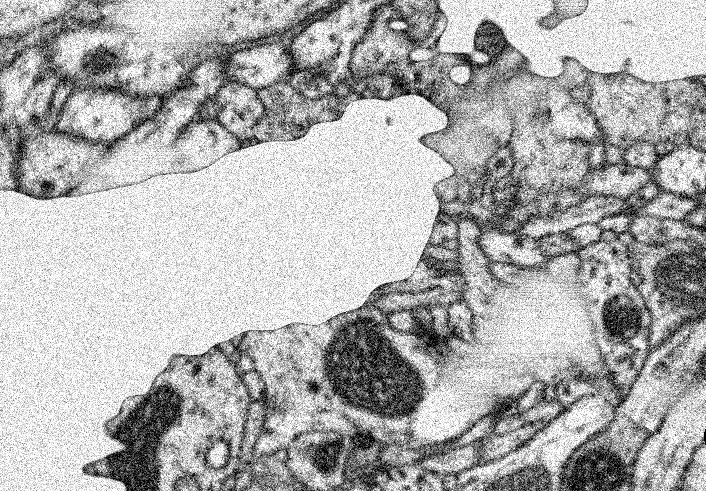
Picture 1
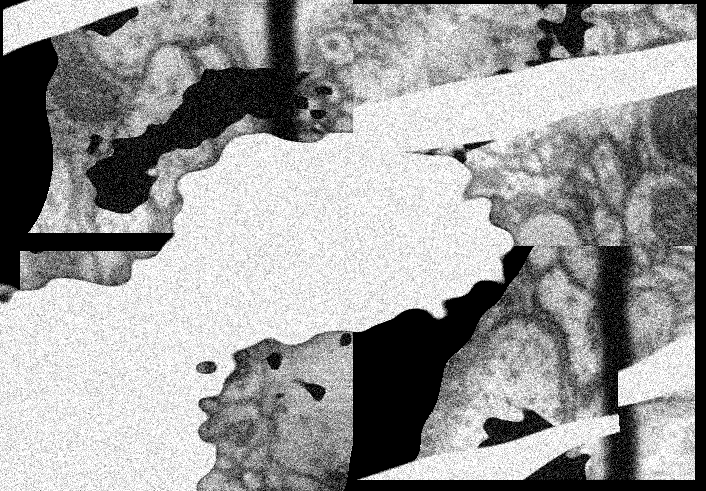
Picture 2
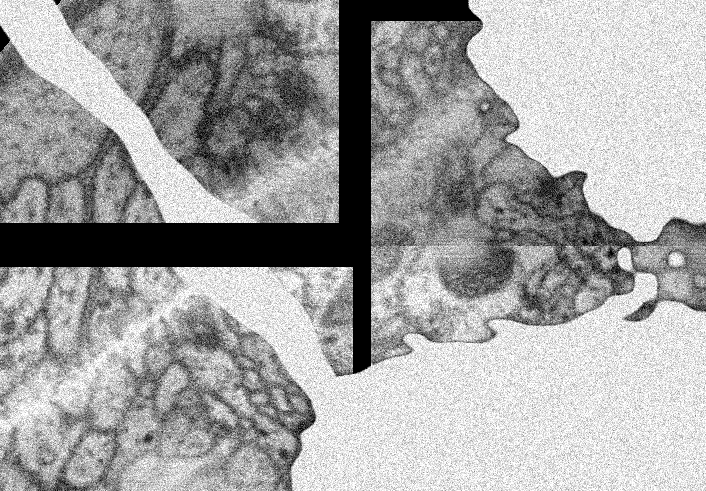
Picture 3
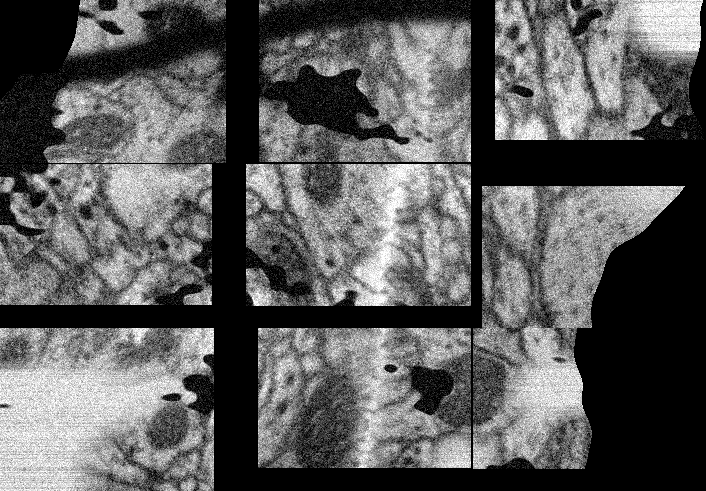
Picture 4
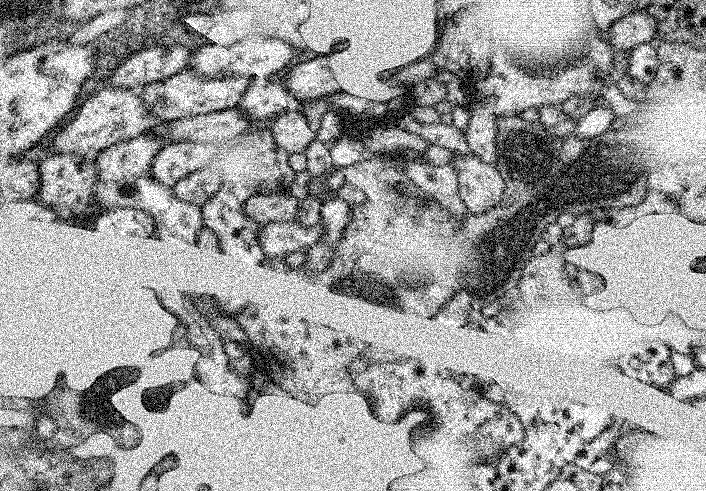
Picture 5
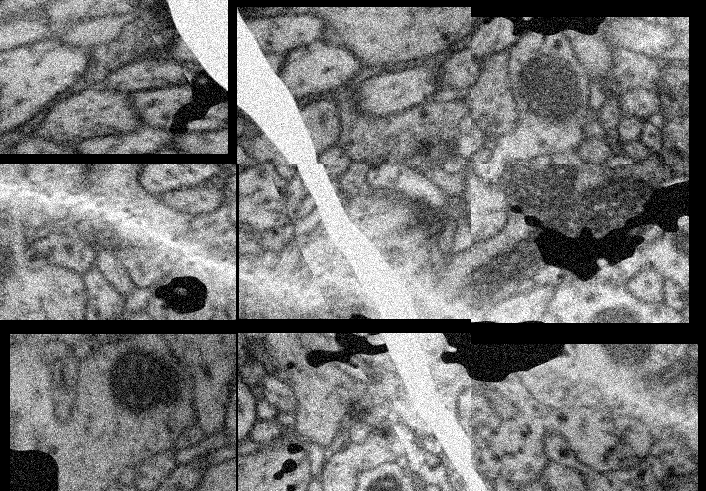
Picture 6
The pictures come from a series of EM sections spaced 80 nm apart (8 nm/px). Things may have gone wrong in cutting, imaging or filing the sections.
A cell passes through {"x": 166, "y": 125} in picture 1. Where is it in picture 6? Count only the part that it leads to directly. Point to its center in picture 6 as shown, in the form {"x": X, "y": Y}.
{"x": 319, "y": 67}

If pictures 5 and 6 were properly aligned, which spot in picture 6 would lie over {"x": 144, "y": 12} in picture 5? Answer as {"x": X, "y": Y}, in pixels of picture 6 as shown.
{"x": 129, "y": 30}

